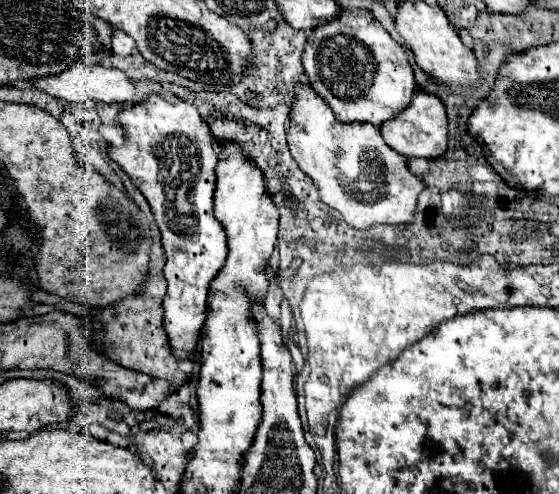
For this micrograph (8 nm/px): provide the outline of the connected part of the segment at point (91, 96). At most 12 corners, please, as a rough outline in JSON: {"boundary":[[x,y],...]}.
{"boundary":[[86,62],[32,84],[66,102],[130,104],[136,82]]}

